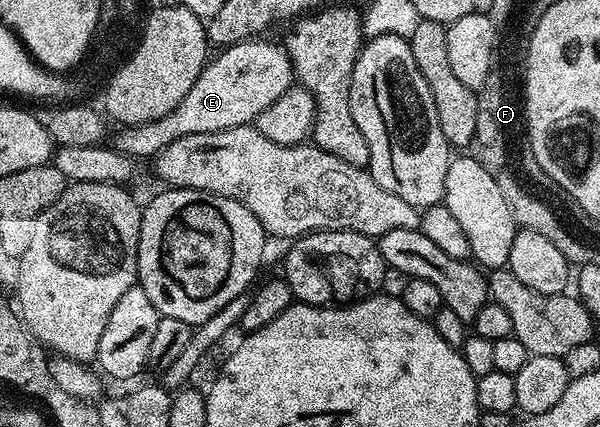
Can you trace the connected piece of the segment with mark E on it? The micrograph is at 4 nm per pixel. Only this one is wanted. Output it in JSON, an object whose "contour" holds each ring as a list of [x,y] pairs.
{"contour":[[[255,37],[245,39],[242,43],[233,43],[230,47],[221,48],[217,52],[219,55],[215,59],[213,56],[203,67],[200,77],[196,77],[192,89],[188,89],[188,93],[184,93],[184,101],[180,101],[180,105],[176,105],[176,109],[172,109],[172,113],[151,123],[125,126],[119,130],[122,132],[112,141],[113,149],[122,155],[131,157],[139,157],[138,155],[153,157],[180,137],[188,137],[196,133],[216,133],[224,129],[253,124],[258,115],[264,113],[264,109],[268,109],[268,105],[272,105],[272,101],[276,101],[276,97],[283,95],[295,82],[294,66],[290,64],[290,59],[286,56],[285,46],[278,44],[277,47],[276,44],[265,43],[264,40],[265,38]]]}

